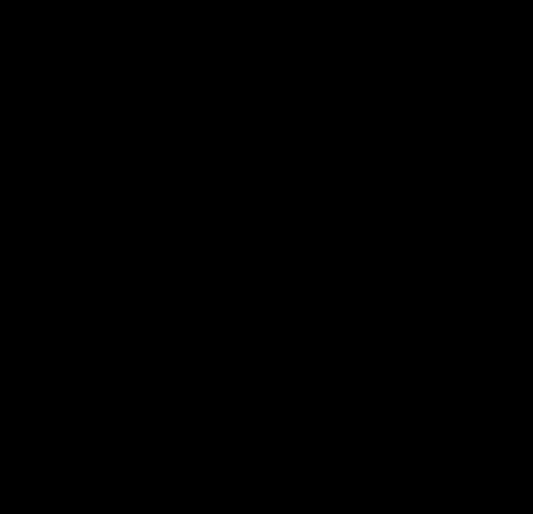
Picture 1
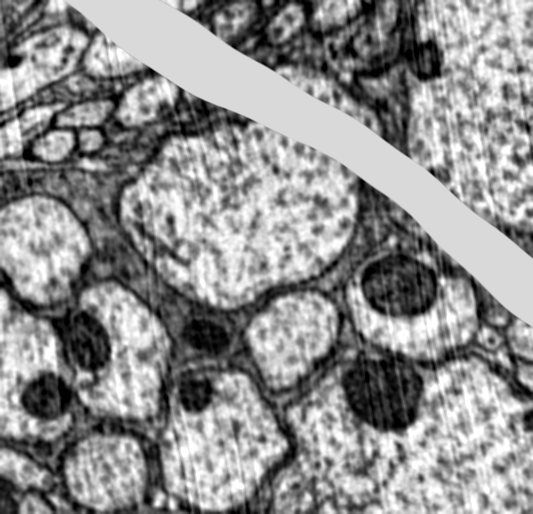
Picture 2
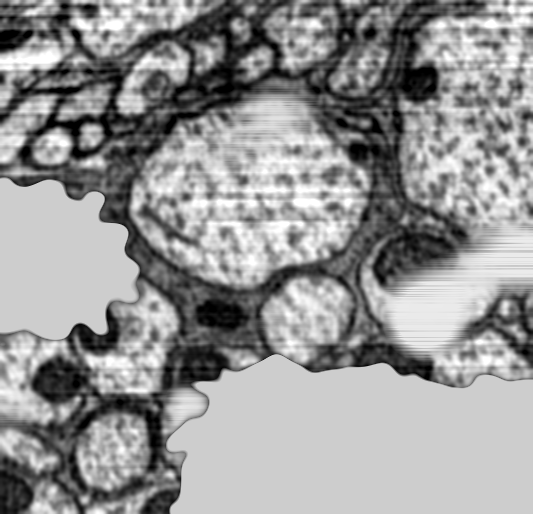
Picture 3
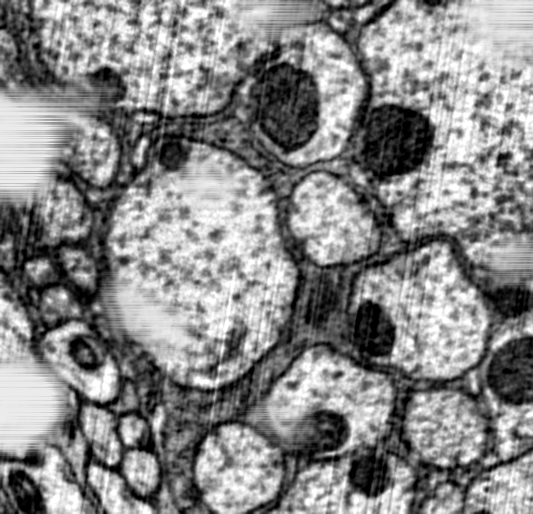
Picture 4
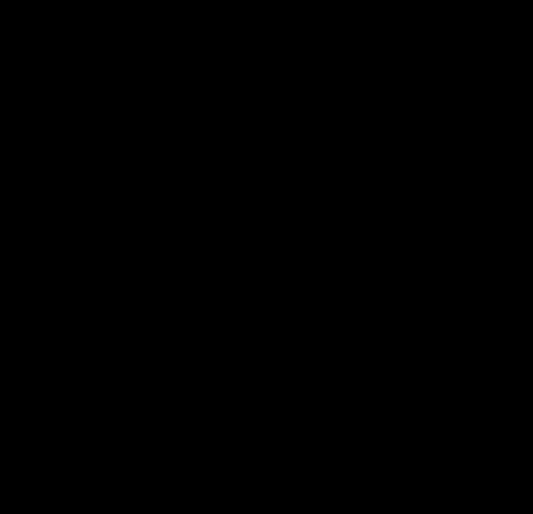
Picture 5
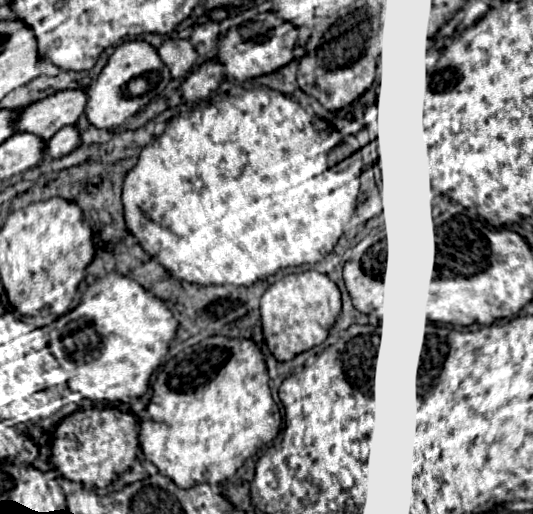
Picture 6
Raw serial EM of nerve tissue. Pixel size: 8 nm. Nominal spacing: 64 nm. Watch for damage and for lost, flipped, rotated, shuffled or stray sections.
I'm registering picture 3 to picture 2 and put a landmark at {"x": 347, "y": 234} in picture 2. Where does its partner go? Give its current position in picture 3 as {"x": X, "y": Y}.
{"x": 357, "y": 213}

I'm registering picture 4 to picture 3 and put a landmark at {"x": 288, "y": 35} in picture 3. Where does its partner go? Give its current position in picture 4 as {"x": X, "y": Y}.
{"x": 47, "y": 215}

